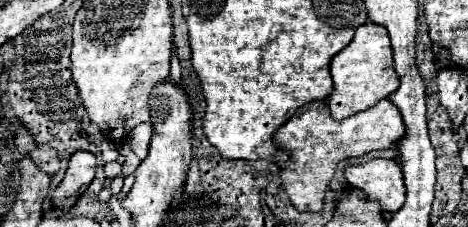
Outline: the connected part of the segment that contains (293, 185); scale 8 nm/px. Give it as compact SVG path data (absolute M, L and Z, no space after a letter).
M383 99L367 111L355 113L347 119L335 121L331 119L329 107L325 101L317 101L311 105L309 111L295 113L277 133L275 143L279 147L289 149L291 159L289 167L281 171L281 181L287 197L297 207L297 211L321 211L323 197L337 163L347 157L363 157L369 151L389 149L399 143L405 135L405 123L401 119L399 109L389 101Z

